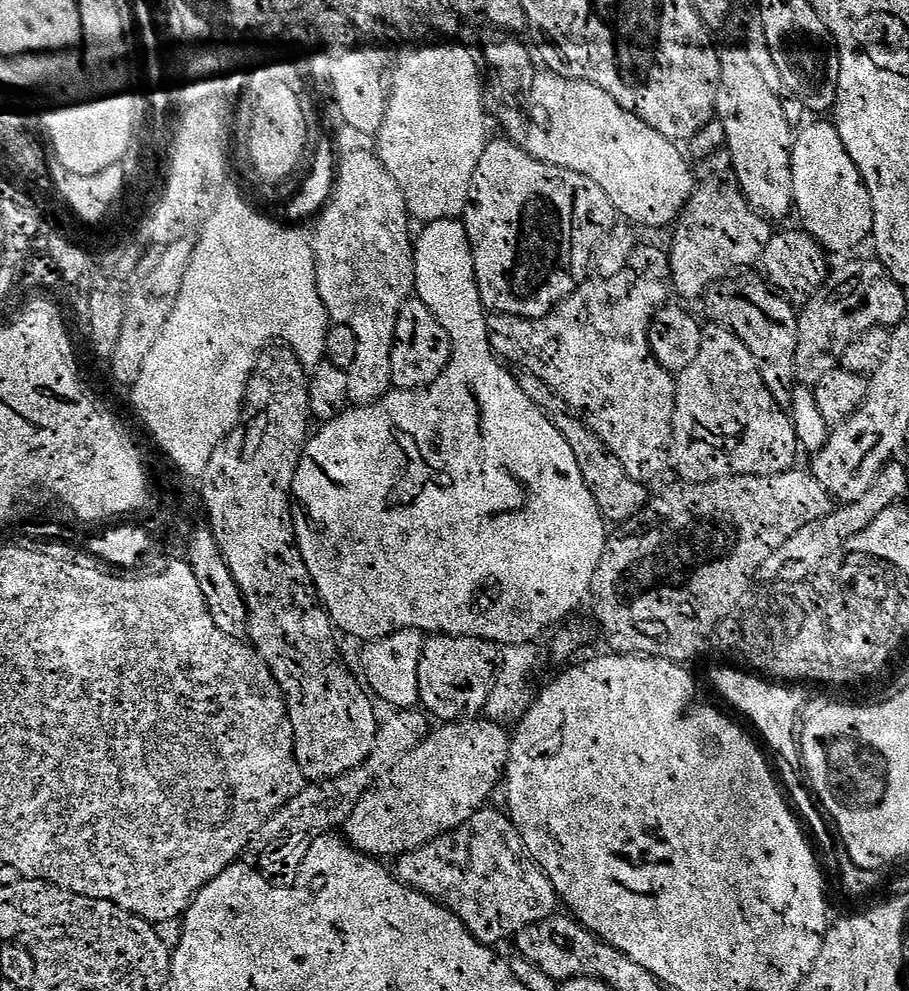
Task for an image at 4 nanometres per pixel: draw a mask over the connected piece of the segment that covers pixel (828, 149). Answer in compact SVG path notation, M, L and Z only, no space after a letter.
M835 123L812 124L799 129L792 145L792 199L795 211L804 219L803 227L824 247L825 252L852 252L877 227L876 212L862 174L850 158Z

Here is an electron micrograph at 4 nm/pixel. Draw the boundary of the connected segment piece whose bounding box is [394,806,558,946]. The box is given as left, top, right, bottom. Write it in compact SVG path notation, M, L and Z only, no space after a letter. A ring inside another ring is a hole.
M485 806L455 832L447 832L426 846L406 852L395 861L394 875L402 884L415 888L431 900L437 900L466 925L472 937L489 946L500 946L503 940L511 941L526 926L534 926L557 911L558 897L551 878L540 869L536 859L528 853L528 847L520 837L511 815L499 812L493 806Z

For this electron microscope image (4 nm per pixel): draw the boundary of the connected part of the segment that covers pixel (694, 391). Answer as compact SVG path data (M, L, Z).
M712 324L703 329L704 337L702 338L702 346L698 350L698 358L694 358L694 362L690 362L690 366L686 366L686 370L678 373L676 380L676 414L674 417L675 432L674 436L677 441L688 444L688 449L681 458L680 476L681 481L689 484L705 484L711 480L726 480L726 474L734 474L737 478L768 478L768 470L762 470L758 466L766 466L768 460L768 399L772 396L771 390L766 386L764 381L764 373L762 365L757 360L754 353L744 345L742 338L738 338L727 327Z

